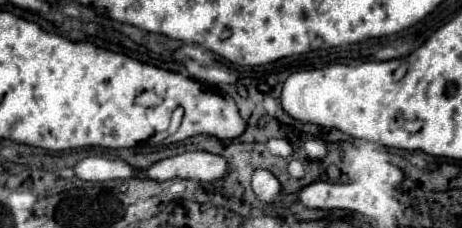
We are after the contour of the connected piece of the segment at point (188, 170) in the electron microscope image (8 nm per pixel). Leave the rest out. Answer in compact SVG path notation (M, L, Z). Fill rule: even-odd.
M186 151L182 155L176 155L176 157L170 157L170 159L162 159L162 161L154 163L150 169L146 169L140 175L152 177L156 181L166 181L166 179L174 179L174 177L196 179L196 181L216 181L216 179L224 177L226 173L228 173L228 167L226 167L224 157L214 155L214 153L206 153L206 151Z

